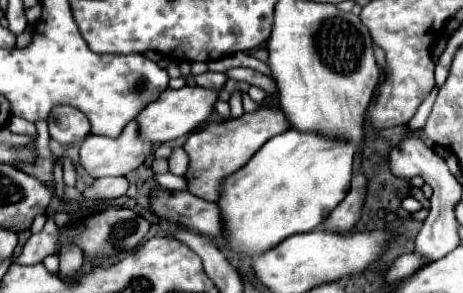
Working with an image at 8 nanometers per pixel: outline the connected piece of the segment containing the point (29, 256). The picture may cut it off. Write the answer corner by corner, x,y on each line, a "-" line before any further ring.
48,216
42,232
30,236
30,240
22,248
20,256
16,258
16,264
36,264
36,262
42,262
48,254
56,254
60,248
56,230
58,228
54,224
54,218

